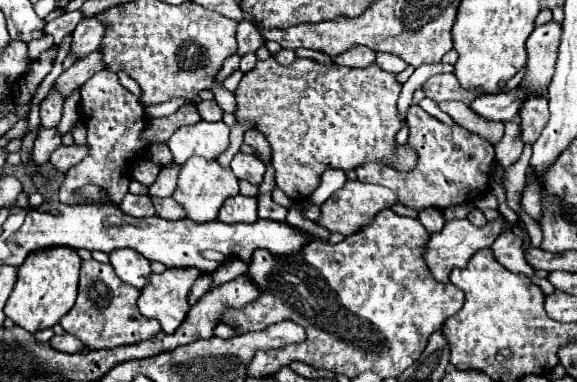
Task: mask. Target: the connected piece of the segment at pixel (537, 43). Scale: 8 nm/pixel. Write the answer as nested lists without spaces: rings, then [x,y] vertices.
[[[550,22],[538,26],[534,34],[530,34],[526,42],[526,74],[518,88],[526,90],[526,98],[544,96],[550,84],[550,76],[554,74],[554,56],[560,40],[560,24]]]

